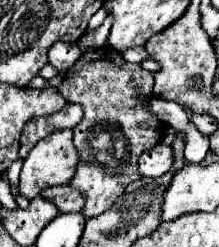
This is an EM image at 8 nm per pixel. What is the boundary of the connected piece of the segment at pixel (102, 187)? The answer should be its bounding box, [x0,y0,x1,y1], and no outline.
[59,47,165,219]

